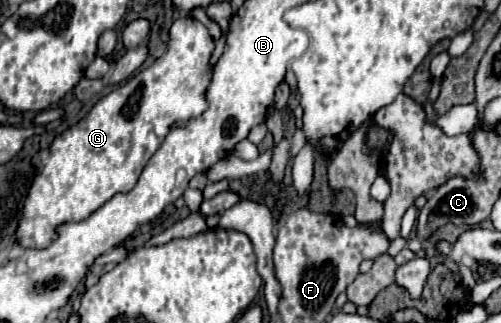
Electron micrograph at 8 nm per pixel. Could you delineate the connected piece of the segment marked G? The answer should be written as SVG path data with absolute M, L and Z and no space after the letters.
M179 17L173 21L169 29L169 41L163 57L155 59L153 65L139 71L133 81L121 85L119 89L111 91L69 131L55 137L53 145L45 151L35 155L35 179L29 189L25 207L23 207L23 221L19 223L19 243L23 247L47 247L57 235L55 227L63 223L83 221L95 209L99 209L105 201L109 201L117 193L127 193L135 187L143 167L161 147L163 139L167 137L173 125L187 125L191 119L199 117L207 109L207 101L203 97L209 81L209 57L213 53L213 39L203 23L193 17Z

